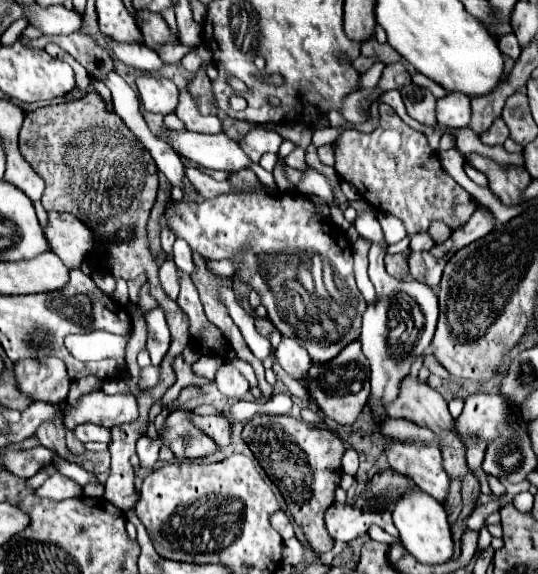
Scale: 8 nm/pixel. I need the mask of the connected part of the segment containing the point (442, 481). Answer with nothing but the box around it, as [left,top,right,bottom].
[386,440,450,504]

